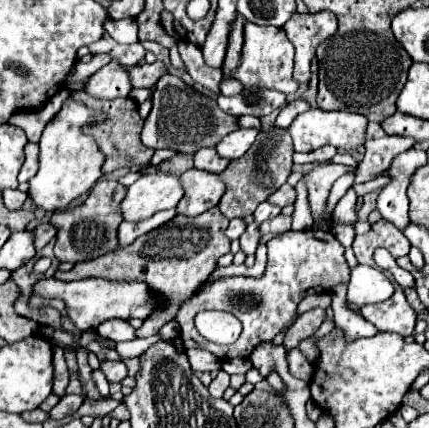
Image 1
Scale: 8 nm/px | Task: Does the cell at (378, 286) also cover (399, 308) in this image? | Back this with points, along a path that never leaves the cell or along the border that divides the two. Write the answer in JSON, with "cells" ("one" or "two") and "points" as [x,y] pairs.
{"cells":"two","points":[[360,308],[365,308],[370,304],[382,303],[383,301],[389,299],[389,297],[393,296],[394,287],[393,284],[390,282],[390,277]]}

